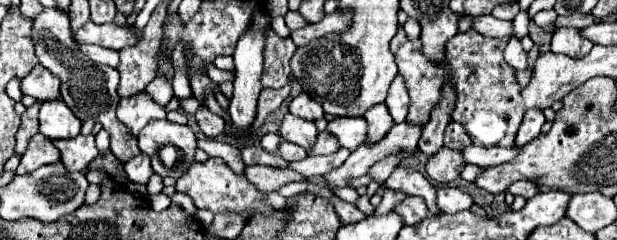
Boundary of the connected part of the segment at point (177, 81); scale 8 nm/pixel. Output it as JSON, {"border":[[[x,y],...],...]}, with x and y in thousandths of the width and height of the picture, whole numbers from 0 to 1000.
{"border":[[[288,179],[279,213],[279,271],[282,271],[282,321],[279,321],[279,371],[285,404],[308,404],[311,371],[301,313],[301,246],[298,246],[298,188]]]}

